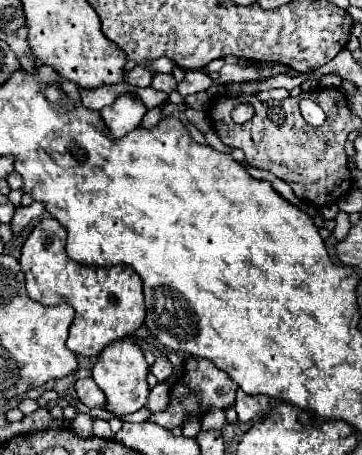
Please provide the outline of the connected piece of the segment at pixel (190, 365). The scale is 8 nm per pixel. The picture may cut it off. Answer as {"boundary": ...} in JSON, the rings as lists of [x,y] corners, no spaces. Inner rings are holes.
{"boundary":[[[189,356],[185,358],[185,368],[183,368],[183,376],[173,384],[171,392],[169,392],[169,406],[163,412],[155,412],[149,416],[149,422],[155,422],[163,428],[181,428],[187,420],[187,416],[197,416],[201,418],[203,414],[207,414],[213,408],[225,410],[229,406],[235,404],[235,392],[237,392],[237,384],[229,378],[229,374],[225,374],[223,370],[219,370],[217,366],[213,366],[213,362],[205,360],[205,358],[197,358],[197,356]]]}

